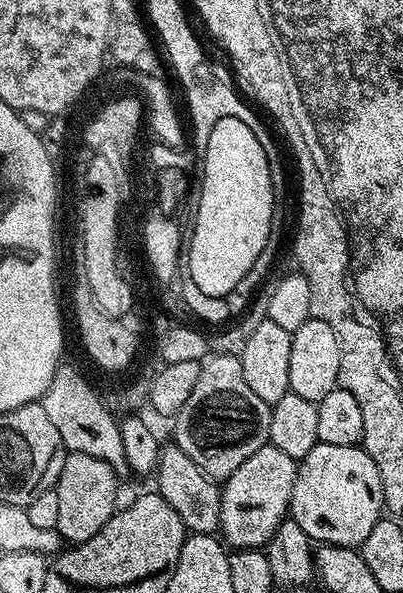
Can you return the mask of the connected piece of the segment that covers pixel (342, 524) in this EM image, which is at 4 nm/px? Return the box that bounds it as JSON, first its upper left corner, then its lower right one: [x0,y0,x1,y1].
[289,443,385,549]

